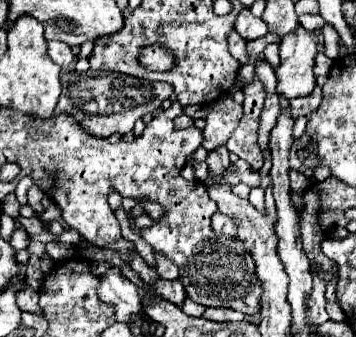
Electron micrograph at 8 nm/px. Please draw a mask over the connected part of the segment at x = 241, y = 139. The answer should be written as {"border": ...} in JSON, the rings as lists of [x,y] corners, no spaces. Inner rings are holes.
{"border":[[[253,79],[245,87],[245,101],[243,101],[243,119],[231,139],[227,141],[227,149],[235,153],[239,159],[245,159],[255,171],[261,169],[259,161],[259,145],[257,145],[257,131],[259,131],[259,95],[265,95],[265,89],[259,79]]]}

